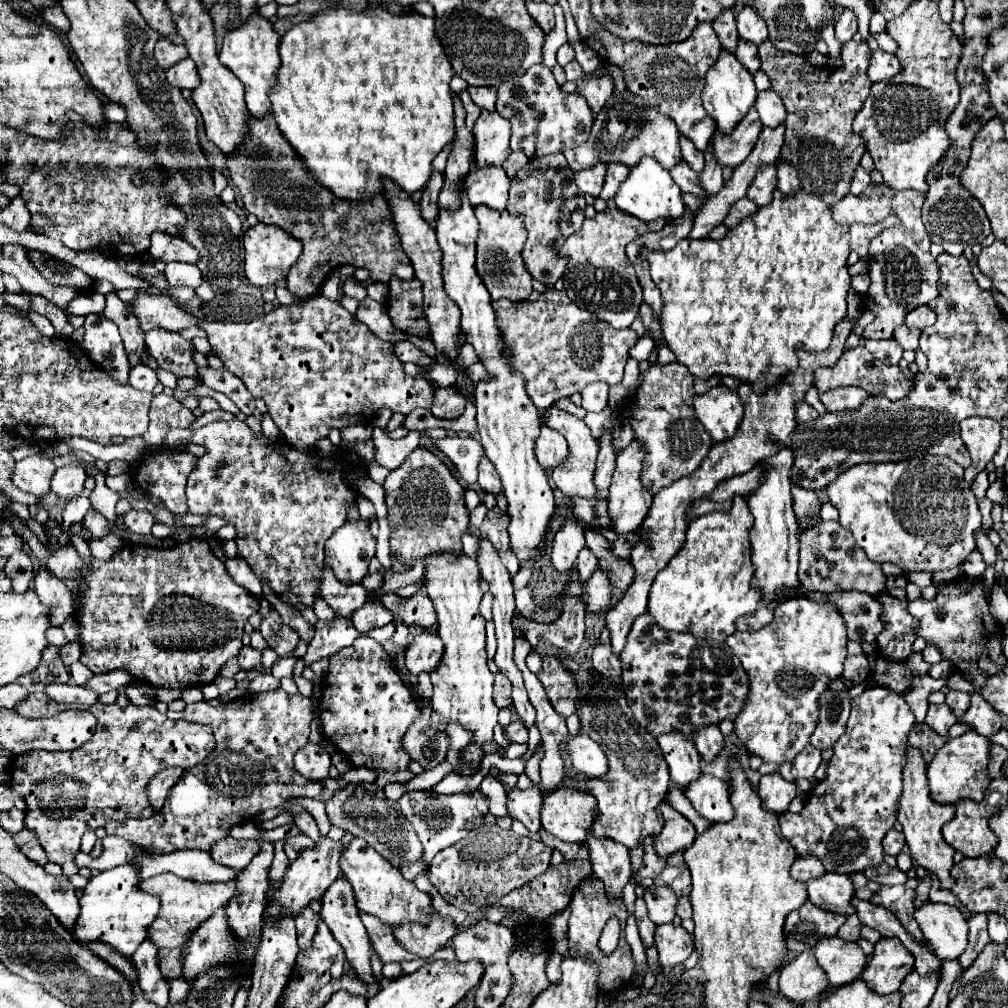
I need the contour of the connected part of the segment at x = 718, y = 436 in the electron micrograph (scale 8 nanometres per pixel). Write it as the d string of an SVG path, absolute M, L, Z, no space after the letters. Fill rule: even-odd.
M716 385L702 395L696 395L694 397L694 411L696 411L698 421L704 425L704 429L712 435L712 441L716 441L716 443L724 441L724 439L730 439L734 435L736 427L742 421L742 413L744 413L738 393L728 389L726 385Z

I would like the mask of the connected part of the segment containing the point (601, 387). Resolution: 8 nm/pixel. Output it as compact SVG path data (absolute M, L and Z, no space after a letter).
M602 381L588 385L582 391L582 407L586 411L602 411L608 403L608 385L604 385Z

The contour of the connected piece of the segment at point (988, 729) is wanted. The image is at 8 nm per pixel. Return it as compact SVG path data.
M976 693L976 695L972 695L972 705L970 705L970 709L964 713L964 717L960 719L960 723L970 725L972 731L976 731L978 735L992 737L994 733L1000 731L1002 719L1000 719L1000 713L996 713L996 711L980 697L980 693Z

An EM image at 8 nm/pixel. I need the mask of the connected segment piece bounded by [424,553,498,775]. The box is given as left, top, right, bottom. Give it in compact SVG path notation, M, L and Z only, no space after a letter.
M440 553L440 557L428 557L424 567L424 585L434 601L434 609L438 615L438 631L444 641L444 657L434 669L432 685L432 713L430 727L444 731L444 721L458 719L464 729L474 731L474 739L470 745L460 749L460 757L464 767L458 769L460 775L476 773L480 759L484 757L480 745L492 739L492 729L496 725L498 707L492 701L492 685L494 673L488 669L486 657L486 619L480 615L482 589L480 589L480 567L468 555L452 557L452 553Z

